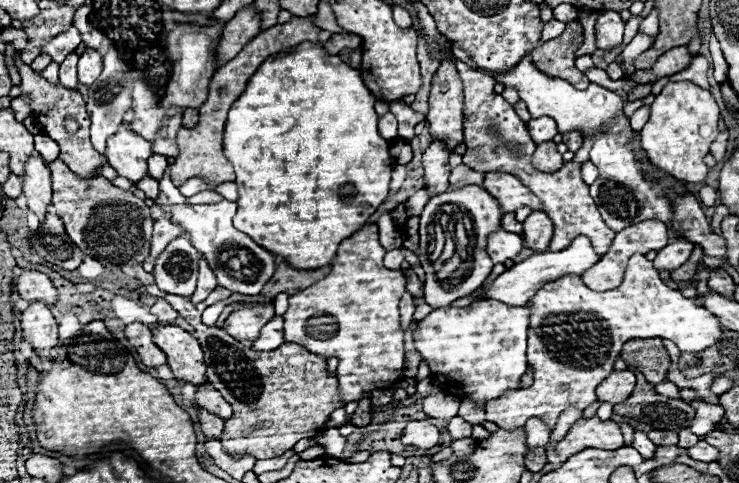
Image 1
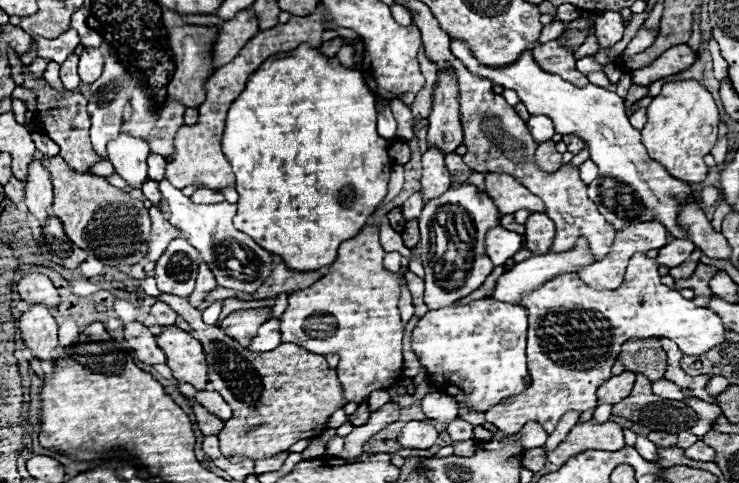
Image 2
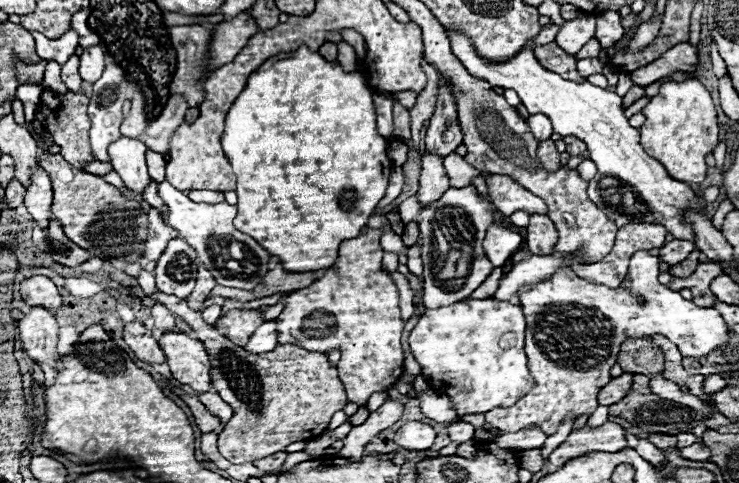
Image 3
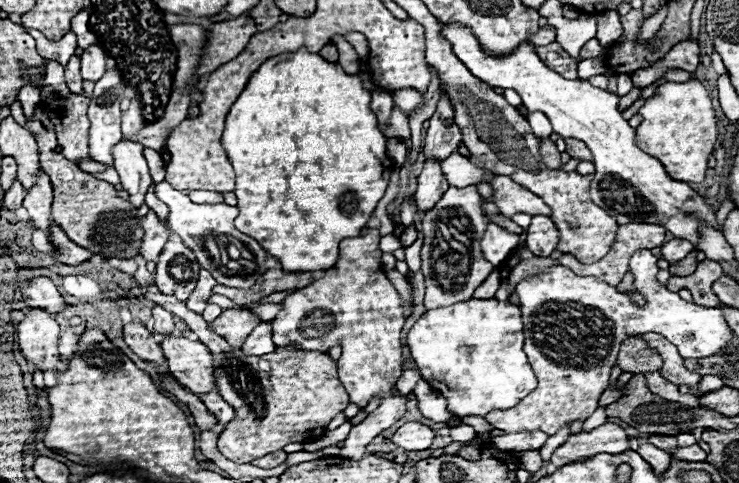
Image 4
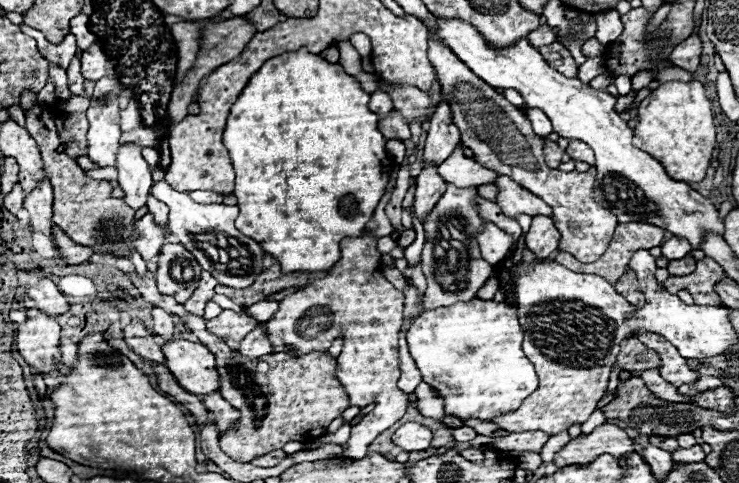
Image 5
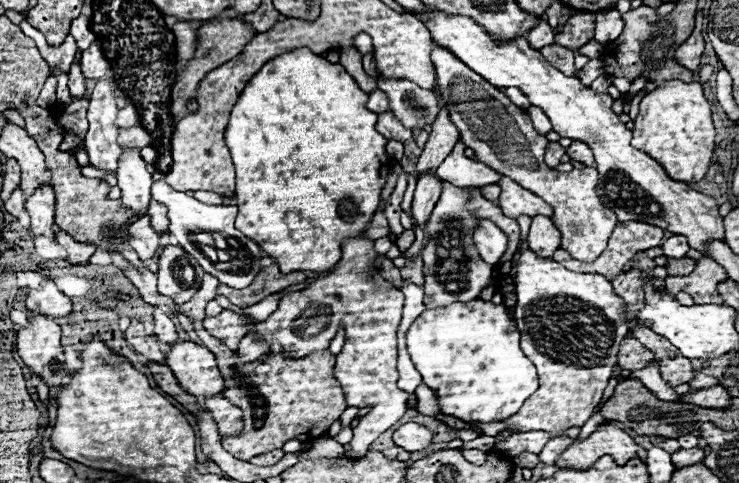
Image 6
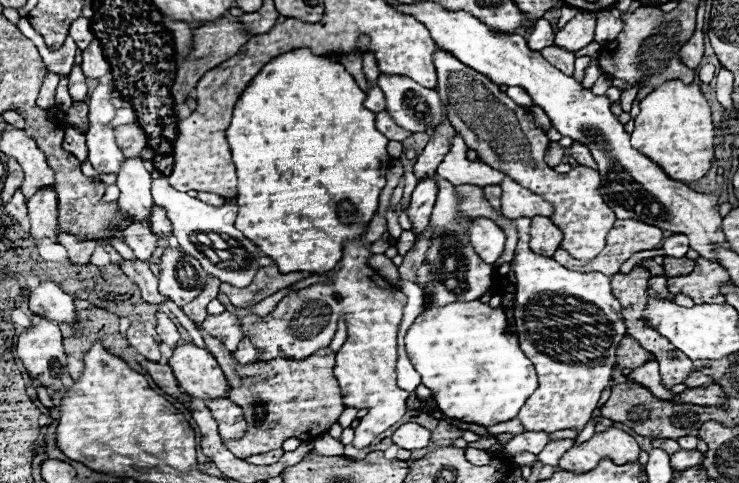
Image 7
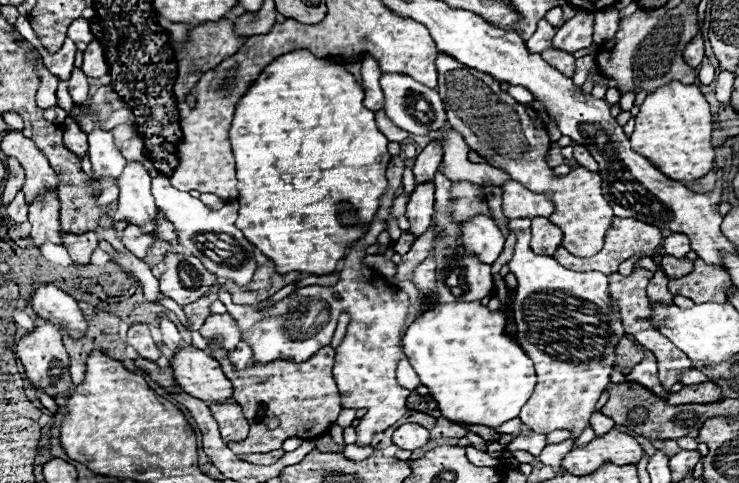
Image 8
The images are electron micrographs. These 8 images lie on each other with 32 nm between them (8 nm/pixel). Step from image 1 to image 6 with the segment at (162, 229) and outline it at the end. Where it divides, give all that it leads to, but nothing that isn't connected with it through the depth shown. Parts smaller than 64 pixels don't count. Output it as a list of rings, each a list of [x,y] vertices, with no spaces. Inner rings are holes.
[[[144,216],[134,224],[130,224],[128,244],[136,250],[140,260],[150,260],[158,250],[158,242],[160,242],[160,234],[154,232],[154,228],[150,226],[150,216]]]

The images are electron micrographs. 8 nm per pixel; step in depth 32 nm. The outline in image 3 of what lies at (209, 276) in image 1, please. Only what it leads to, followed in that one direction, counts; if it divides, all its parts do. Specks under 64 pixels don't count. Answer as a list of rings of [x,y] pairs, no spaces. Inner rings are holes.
[[[200,266],[198,278],[196,278],[196,288],[188,298],[188,306],[194,308],[196,312],[202,312],[204,310],[204,302],[208,300],[208,296],[210,296],[214,286],[216,286],[216,280],[212,278],[212,274],[204,266]]]

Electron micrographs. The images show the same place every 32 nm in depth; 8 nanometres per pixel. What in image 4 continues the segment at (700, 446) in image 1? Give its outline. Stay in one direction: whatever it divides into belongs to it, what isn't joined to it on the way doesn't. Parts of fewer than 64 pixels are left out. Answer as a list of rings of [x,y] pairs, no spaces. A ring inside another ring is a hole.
[[[694,444],[690,448],[676,448],[674,450],[674,458],[676,460],[686,460],[686,462],[704,462],[706,456],[708,454],[698,444]]]

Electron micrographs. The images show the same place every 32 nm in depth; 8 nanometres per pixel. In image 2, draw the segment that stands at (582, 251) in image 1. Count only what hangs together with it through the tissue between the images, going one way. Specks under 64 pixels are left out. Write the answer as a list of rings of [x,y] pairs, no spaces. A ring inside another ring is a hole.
[[[578,240],[578,244],[576,244],[572,250],[568,250],[568,252],[556,252],[556,254],[554,254],[554,252],[548,252],[548,254],[534,254],[534,256],[530,256],[528,260],[522,260],[522,262],[518,262],[518,264],[514,264],[512,270],[504,272],[504,274],[498,278],[496,288],[494,288],[494,292],[492,292],[490,298],[500,300],[500,302],[520,304],[524,294],[532,292],[534,288],[538,288],[538,286],[544,284],[546,280],[552,280],[556,274],[560,274],[560,272],[576,272],[578,268],[588,266],[588,264],[592,264],[592,262],[594,262],[594,258],[592,258],[592,254],[590,254],[590,250],[588,250],[586,240]]]

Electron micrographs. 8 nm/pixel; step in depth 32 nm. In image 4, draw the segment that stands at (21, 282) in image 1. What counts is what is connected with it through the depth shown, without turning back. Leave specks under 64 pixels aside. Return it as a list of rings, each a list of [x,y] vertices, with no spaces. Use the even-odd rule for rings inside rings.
[[[40,276],[32,284],[22,286],[22,296],[28,308],[46,308],[50,314],[58,314],[66,308],[66,302],[56,284],[46,276]]]

